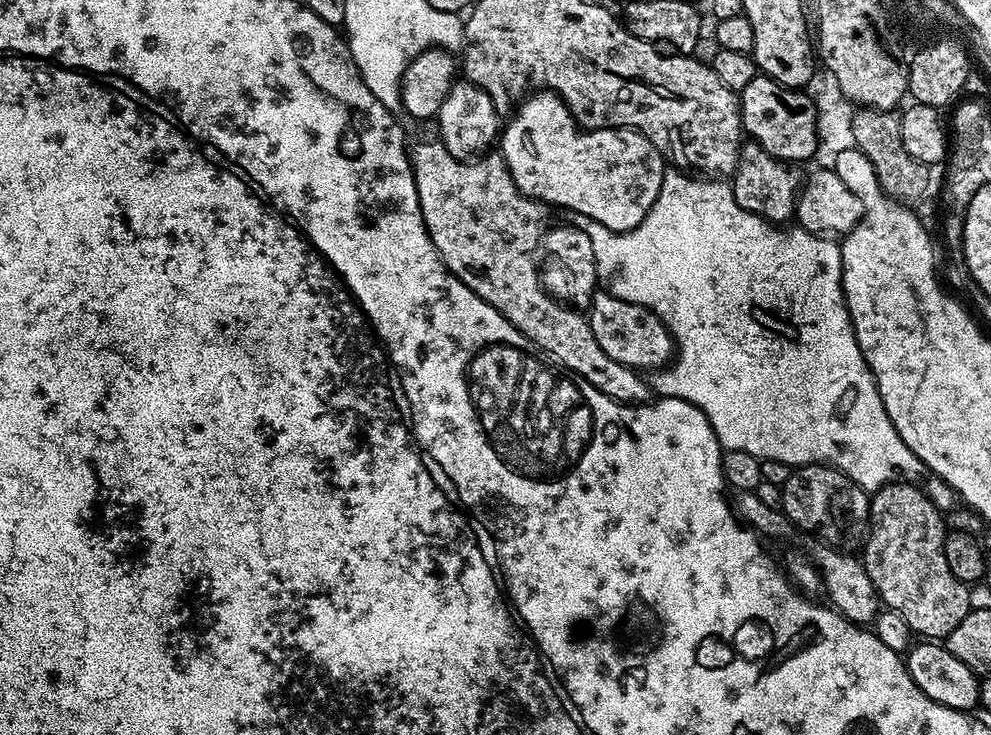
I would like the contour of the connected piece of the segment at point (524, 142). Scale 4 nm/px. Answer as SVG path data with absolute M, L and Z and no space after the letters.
M551 89L533 91L520 103L510 122L501 129L498 140L501 156L519 192L551 207L572 210L583 219L596 221L615 232L628 232L637 228L657 201L662 188L668 171L668 166L664 164L665 153L644 134L632 128L582 129L572 109Z

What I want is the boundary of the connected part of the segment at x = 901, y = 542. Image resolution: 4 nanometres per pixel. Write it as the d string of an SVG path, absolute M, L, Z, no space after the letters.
M897 482L879 488L870 500L870 527L868 539L862 549L862 559L866 574L870 574L870 582L874 582L883 607L889 612L902 614L906 618L906 626L910 626L917 637L927 638L932 642L943 641L966 618L971 609L968 597L969 585L963 584L954 574L950 574L950 566L944 553L944 537L946 527L936 504L912 482Z

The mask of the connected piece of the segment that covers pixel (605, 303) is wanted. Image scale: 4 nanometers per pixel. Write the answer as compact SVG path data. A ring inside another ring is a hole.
M597 290L586 315L598 346L602 346L614 362L633 370L663 370L673 363L676 342L664 321L658 319L650 308L626 302L610 290Z

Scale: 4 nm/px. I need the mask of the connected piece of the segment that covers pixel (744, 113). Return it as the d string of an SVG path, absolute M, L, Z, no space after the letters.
M758 74L739 92L740 122L745 133L774 158L785 162L811 161L816 150L816 103L807 91L788 88L770 77Z

